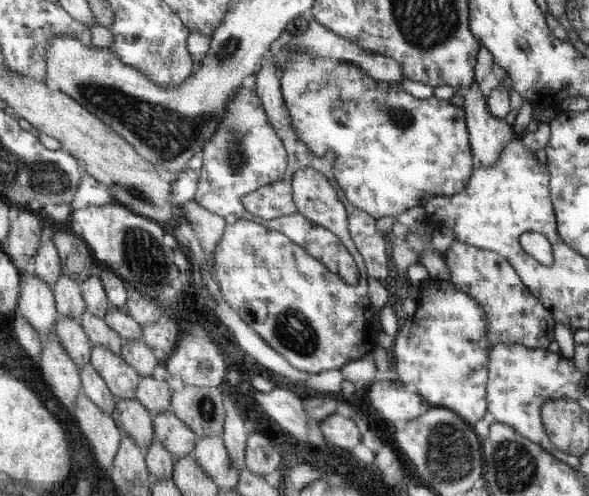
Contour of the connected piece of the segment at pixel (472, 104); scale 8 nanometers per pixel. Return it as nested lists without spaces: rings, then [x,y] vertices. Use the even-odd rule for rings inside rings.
[[[474,81],[463,92],[466,127],[470,136],[470,148],[483,168],[493,166],[504,150],[505,144],[517,138],[512,125],[503,118],[493,117],[487,107],[487,99]]]

